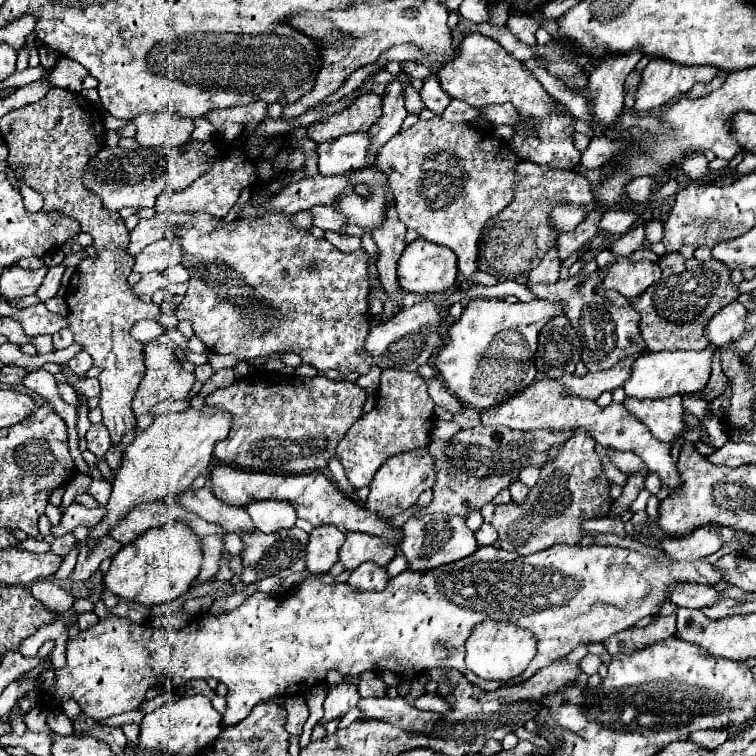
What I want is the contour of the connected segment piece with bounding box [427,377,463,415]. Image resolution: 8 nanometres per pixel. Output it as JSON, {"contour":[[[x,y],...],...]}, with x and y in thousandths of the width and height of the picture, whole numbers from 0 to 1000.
{"contour":[[[578,499],[565,501],[565,509],[567,509],[567,522],[578,538],[594,544],[597,549],[602,549],[602,546],[607,546],[607,541],[612,541],[612,536],[604,530],[604,525],[591,520],[591,515],[583,509],[583,504]]]}

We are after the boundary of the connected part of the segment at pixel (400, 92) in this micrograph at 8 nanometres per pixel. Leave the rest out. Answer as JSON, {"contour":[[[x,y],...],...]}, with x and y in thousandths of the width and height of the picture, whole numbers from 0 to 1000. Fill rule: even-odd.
{"contour":[[[530,83],[530,94],[525,99],[522,107],[517,107],[509,115],[507,123],[507,152],[504,157],[496,163],[496,168],[488,171],[491,179],[491,202],[488,208],[496,210],[499,197],[504,197],[522,176],[528,176],[533,157],[538,155],[538,144],[536,144],[536,112],[541,110],[544,102],[538,102],[538,97],[533,94],[533,83]]]}

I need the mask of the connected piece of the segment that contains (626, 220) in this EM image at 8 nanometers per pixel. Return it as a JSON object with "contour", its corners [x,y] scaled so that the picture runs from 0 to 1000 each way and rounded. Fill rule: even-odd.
{"contour":[[[806,276],[798,282],[798,290],[792,295],[792,303],[813,308],[813,311],[824,311],[829,303],[837,300],[837,295],[845,290],[843,282],[837,279],[824,279],[824,276]]]}

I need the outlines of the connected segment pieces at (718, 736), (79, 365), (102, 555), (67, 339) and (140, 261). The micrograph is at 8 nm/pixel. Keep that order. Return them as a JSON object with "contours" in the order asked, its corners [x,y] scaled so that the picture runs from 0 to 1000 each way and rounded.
{"contours":[[[[925,967],[925,970],[914,972],[914,980],[922,983],[922,985],[927,985],[927,988],[946,991],[954,983],[959,983],[962,975],[964,975],[964,967]]],[[[107,464],[104,470],[99,470],[99,472],[91,478],[91,485],[94,485],[94,491],[99,491],[102,496],[112,496],[112,493],[123,485],[123,475],[120,475],[120,470],[115,470],[112,464]]],[[[112,713],[107,718],[102,718],[102,726],[104,726],[104,734],[102,734],[102,747],[94,758],[94,766],[97,769],[112,769],[118,766],[131,745],[142,737],[149,737],[157,726],[160,726],[160,718],[155,718],[152,713],[134,713],[134,716],[120,716],[120,713]]],[[[87,434],[69,443],[73,463],[81,463],[93,458],[98,451],[95,439]]],[[[216,313],[200,324],[194,324],[189,329],[189,335],[184,335],[179,340],[179,356],[181,361],[197,361],[197,358],[216,358],[224,351],[234,351],[242,340],[237,316],[226,316],[226,313]]]]}

